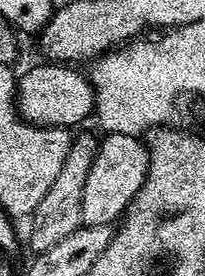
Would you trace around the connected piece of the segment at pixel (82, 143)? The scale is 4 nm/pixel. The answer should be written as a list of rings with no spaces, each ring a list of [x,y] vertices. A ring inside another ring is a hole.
[[[82,134],[73,139],[68,148],[68,156],[64,156],[64,164],[52,180],[52,188],[44,192],[44,200],[34,209],[34,231],[30,237],[29,249],[41,252],[52,248],[52,244],[60,244],[64,236],[72,236],[82,226],[82,205],[84,204],[84,184],[88,181],[88,172],[92,172],[92,160],[98,155],[99,135]]]

